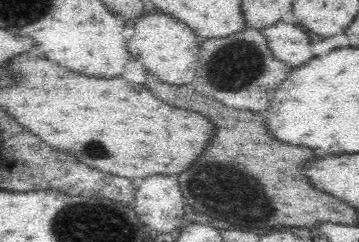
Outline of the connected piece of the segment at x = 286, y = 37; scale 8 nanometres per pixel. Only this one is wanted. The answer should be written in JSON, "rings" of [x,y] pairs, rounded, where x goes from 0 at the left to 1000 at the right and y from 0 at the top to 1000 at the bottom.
{"rings":[[[783,83],[727,128],[760,231],[805,273],[838,273],[875,236],[855,136],[844,136],[830,99]]]}

